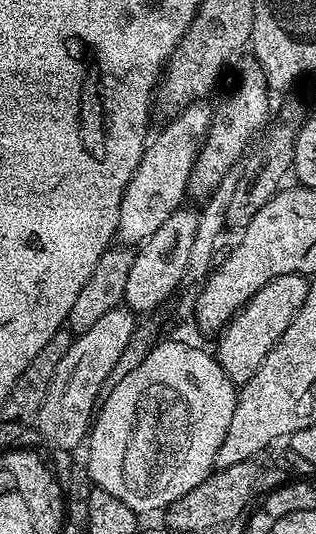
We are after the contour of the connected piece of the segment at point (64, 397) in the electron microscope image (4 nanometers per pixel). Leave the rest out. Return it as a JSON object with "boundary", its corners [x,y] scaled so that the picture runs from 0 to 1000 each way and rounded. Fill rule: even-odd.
{"boundary":[[[380,575],[345,582],[301,610],[282,612],[282,618],[228,637],[203,670],[180,684],[142,753],[114,781],[114,805],[123,803],[155,831],[187,841],[259,835],[294,792],[307,745],[335,723],[339,706],[434,620],[427,601],[430,592],[411,581]]]}

